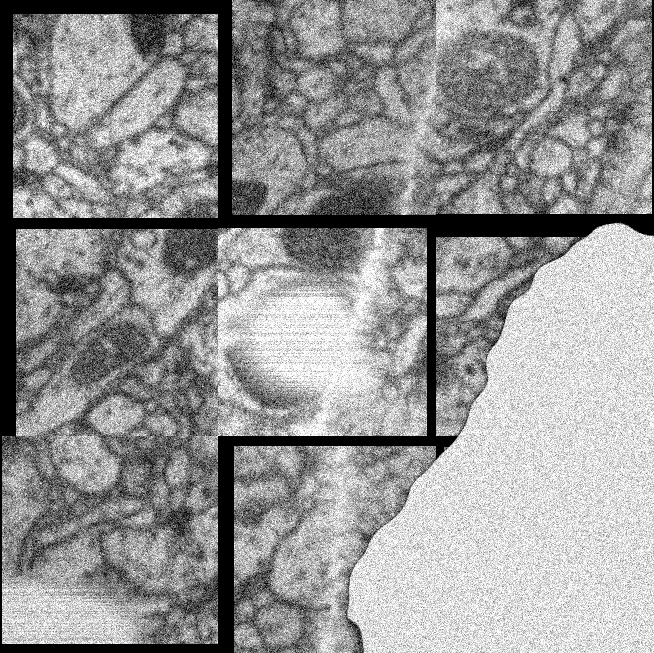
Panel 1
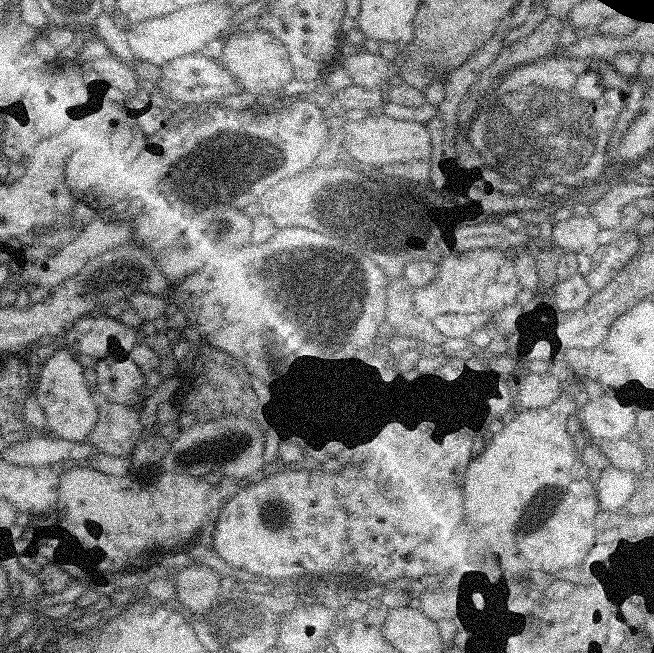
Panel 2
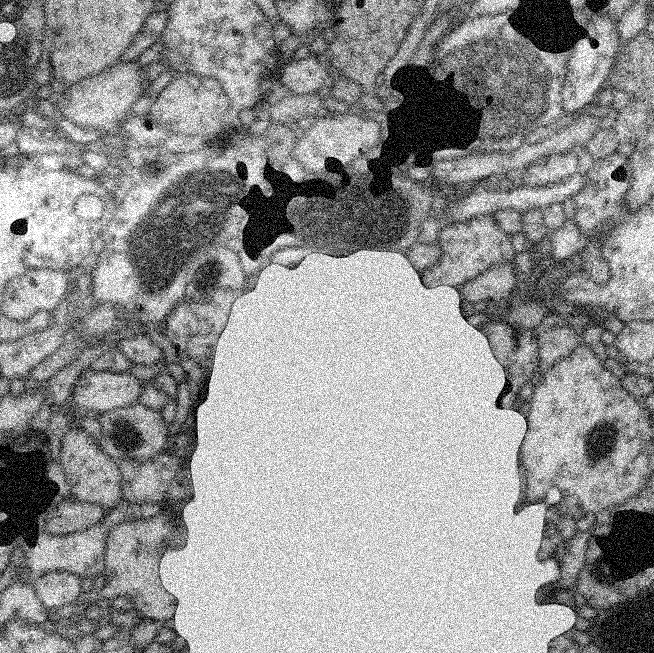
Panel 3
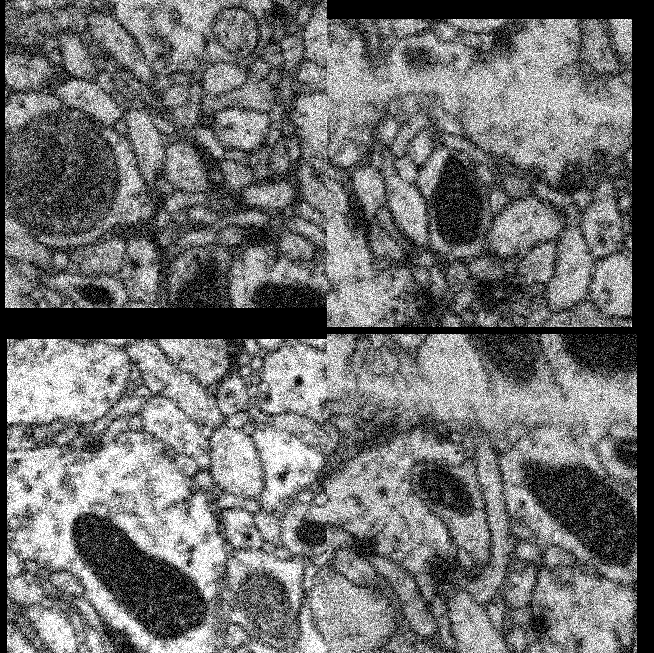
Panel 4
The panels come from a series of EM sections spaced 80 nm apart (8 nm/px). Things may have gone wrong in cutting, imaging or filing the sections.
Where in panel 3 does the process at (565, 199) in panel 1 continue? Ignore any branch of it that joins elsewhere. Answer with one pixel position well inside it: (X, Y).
(566, 240)

